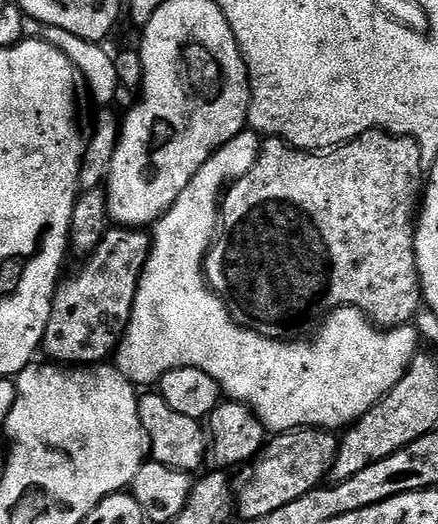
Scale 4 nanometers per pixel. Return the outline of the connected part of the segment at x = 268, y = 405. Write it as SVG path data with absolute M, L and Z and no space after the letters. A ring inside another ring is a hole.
M253 130L236 134L236 138L216 150L212 158L208 158L208 162L196 170L180 198L176 198L172 207L153 225L150 257L138 283L130 324L118 344L116 367L135 386L157 385L164 374L168 374L168 370L204 370L204 374L218 383L223 397L247 404L270 434L293 432L300 428L345 429L361 420L364 414L368 414L368 410L375 408L410 369L419 351L418 330L414 326L383 330L359 308L338 308L329 313L309 342L273 340L243 328L234 321L226 309L226 300L217 296L206 282L206 253L210 251L220 227L220 205L224 189L231 182L244 178L244 174L256 166L262 142L263 137Z

